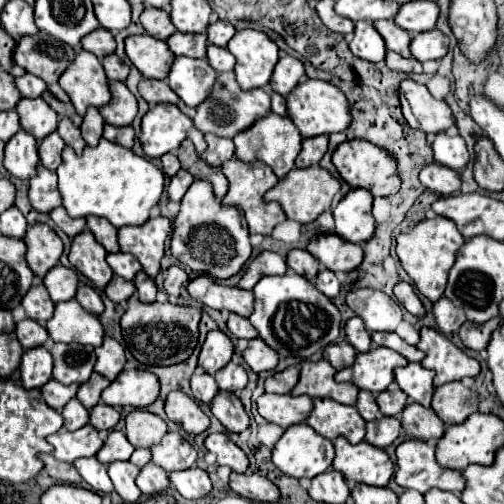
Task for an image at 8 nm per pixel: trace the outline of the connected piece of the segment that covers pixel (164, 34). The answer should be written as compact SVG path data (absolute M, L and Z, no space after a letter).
M146 8L140 16L140 22L142 22L144 30L158 40L170 38L176 30L170 20L170 14L166 10L158 10L158 8Z

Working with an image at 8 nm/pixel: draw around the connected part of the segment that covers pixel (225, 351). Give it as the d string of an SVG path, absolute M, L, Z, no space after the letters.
M212 330L208 332L208 338L200 350L198 366L208 374L216 374L230 362L232 352L232 340L222 330Z

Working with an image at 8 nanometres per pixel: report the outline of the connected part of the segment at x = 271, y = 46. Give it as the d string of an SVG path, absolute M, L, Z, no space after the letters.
M240 30L228 50L236 56L236 80L242 90L264 88L278 62L278 46L264 32Z

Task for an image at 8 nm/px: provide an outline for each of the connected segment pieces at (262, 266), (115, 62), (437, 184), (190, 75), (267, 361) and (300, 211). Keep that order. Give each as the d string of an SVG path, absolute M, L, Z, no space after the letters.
M262 252L248 264L238 286L244 290L252 290L262 276L282 276L286 272L288 266L282 256L278 256L276 252Z
M116 54L106 56L106 58L102 60L102 64L104 64L104 70L106 70L108 80L120 80L120 82L124 82L124 80L128 78L130 66L128 66L128 64L124 64Z
M436 162L422 168L420 182L438 196L448 196L460 190L460 176L452 168L444 168Z
M178 56L168 74L168 86L184 100L188 108L196 110L198 104L206 100L206 94L210 94L210 88L214 88L216 76L218 74L208 60Z
M260 338L248 342L248 348L242 352L242 358L256 374L264 370L274 370L278 364L278 354L270 346L266 346L264 340Z
M310 166L310 168L290 170L290 174L282 178L274 190L266 192L264 200L278 202L290 220L308 224L308 222L314 222L322 212L326 212L332 206L332 200L338 192L340 192L340 182L328 170L320 166Z

